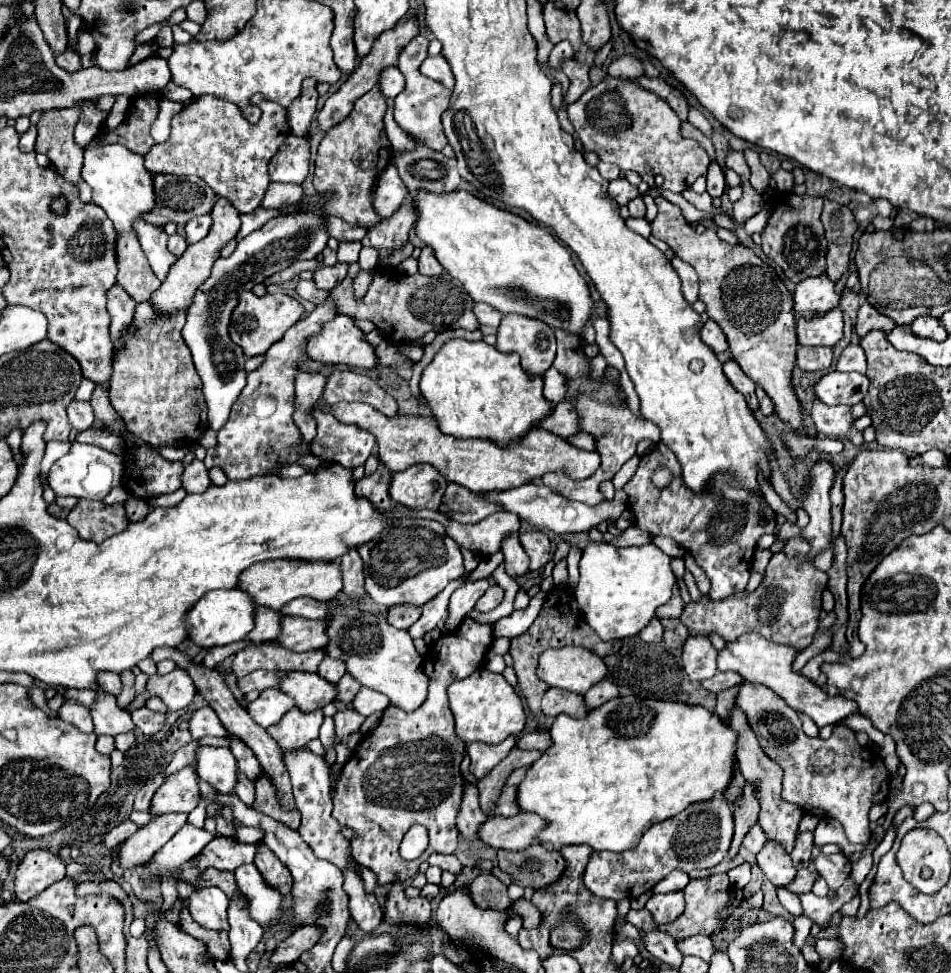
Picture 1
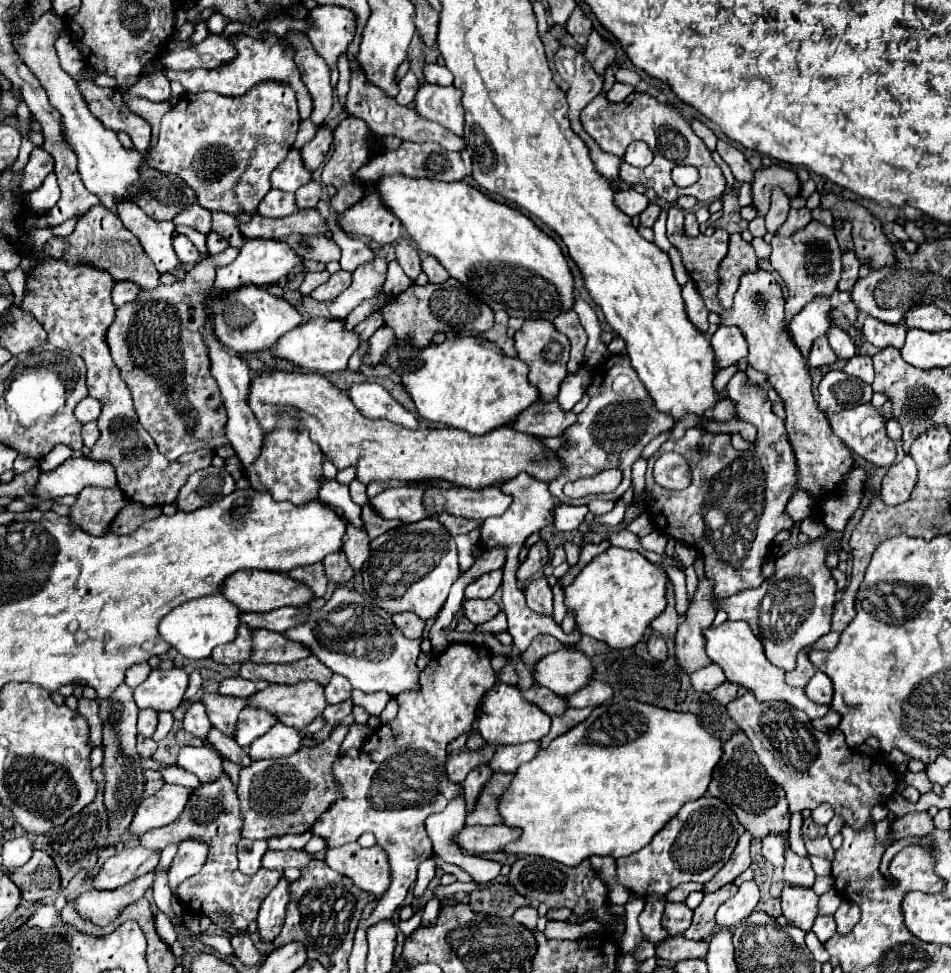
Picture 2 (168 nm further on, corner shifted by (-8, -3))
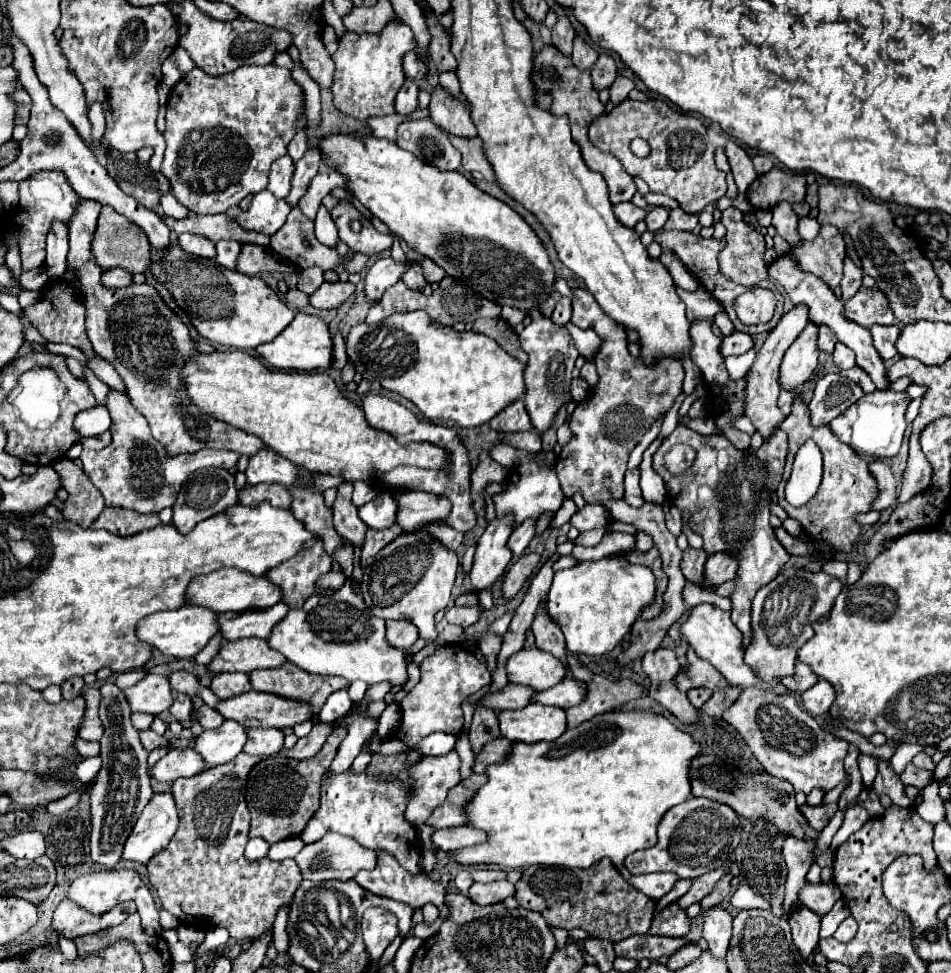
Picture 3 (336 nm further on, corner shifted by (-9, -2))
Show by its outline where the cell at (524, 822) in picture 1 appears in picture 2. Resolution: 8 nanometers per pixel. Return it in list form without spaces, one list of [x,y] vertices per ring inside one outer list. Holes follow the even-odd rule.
[[[502,824],[498,826],[464,826],[452,842],[466,852],[472,854],[484,854],[484,852],[498,852],[502,850],[508,842],[520,836],[520,830],[506,828]]]

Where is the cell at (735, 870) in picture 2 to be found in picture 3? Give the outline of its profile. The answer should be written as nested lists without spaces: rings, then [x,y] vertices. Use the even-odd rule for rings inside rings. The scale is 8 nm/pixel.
[[[727,863],[725,867],[719,867],[699,879],[693,881],[691,889],[679,899],[679,905],[683,909],[687,909],[691,903],[699,903],[703,897],[707,897],[707,893],[711,893],[711,887],[715,887],[715,881],[719,881],[719,877],[723,877],[723,873],[729,873],[731,871],[731,863]]]

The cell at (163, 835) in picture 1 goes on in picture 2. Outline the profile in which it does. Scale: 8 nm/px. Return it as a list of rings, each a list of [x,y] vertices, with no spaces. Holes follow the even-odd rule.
[[[144,846],[124,848],[98,868],[96,876],[92,878],[92,888],[116,890],[118,886],[132,882],[134,878],[152,872],[158,866],[158,860],[160,854],[154,854],[154,850],[146,850]]]

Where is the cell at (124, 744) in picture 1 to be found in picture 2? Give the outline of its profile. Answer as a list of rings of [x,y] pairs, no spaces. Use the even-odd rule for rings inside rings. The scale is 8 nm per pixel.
[[[138,736],[138,754],[140,754],[142,758],[150,758],[154,752],[156,752],[156,742],[154,742],[152,738]]]

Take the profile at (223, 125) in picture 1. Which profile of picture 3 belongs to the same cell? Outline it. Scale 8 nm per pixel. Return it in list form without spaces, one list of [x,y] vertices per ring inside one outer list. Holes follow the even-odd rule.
[[[251,65],[239,67],[233,73],[211,77],[201,69],[193,69],[189,75],[171,89],[165,113],[165,157],[161,171],[169,177],[173,195],[197,215],[227,213],[231,207],[247,195],[257,195],[267,189],[269,167],[275,159],[287,153],[289,141],[295,137],[297,121],[305,109],[305,93],[293,81],[291,71],[277,65]]]

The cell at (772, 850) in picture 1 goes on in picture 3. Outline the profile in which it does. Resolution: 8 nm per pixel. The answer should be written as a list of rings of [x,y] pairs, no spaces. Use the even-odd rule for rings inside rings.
[[[799,905],[795,913],[789,917],[789,925],[793,931],[793,943],[799,947],[801,955],[807,957],[819,941],[819,915],[811,913],[811,909],[805,909],[805,905]]]

